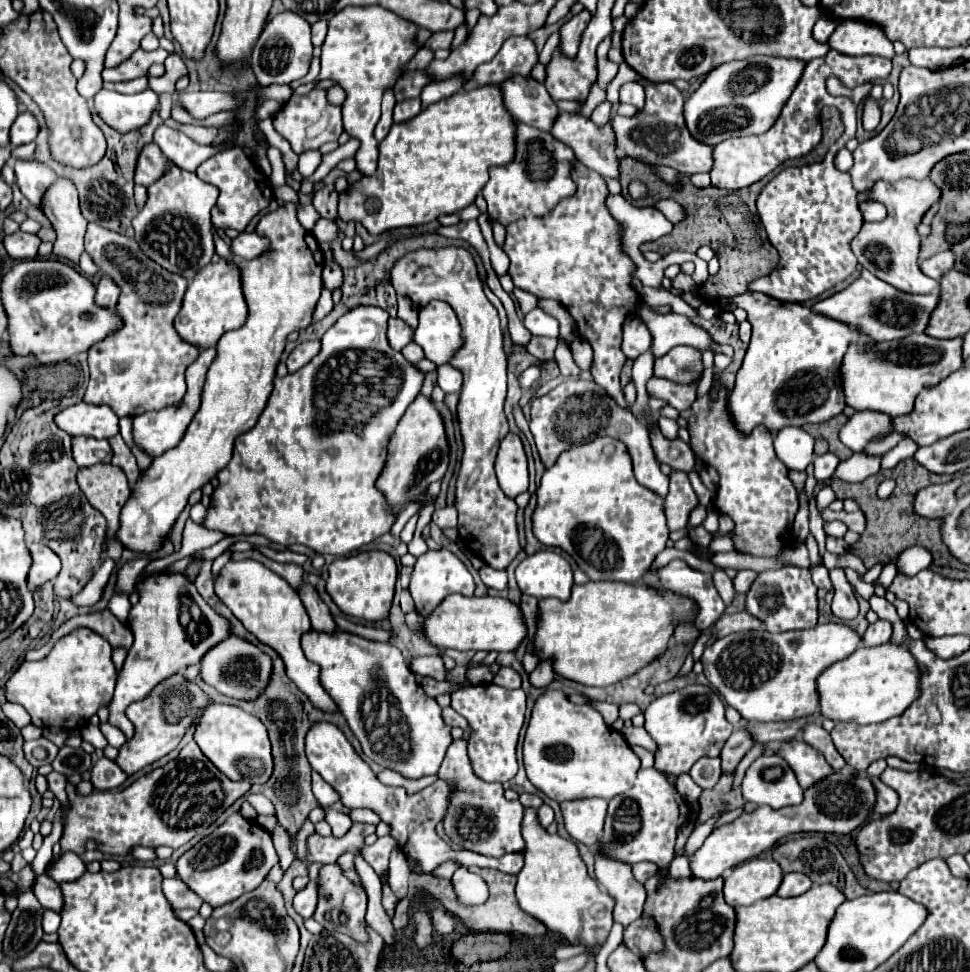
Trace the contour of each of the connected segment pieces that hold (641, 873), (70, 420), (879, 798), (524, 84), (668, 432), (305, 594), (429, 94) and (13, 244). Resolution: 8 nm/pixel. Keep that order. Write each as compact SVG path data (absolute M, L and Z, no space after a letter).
M640 862L640 864L634 864L634 866L632 866L632 872L634 872L634 878L636 878L640 884L644 884L652 874L658 872L658 866L652 864L652 862Z
M78 402L56 416L56 426L60 426L60 430L68 432L70 436L112 438L118 434L118 416L110 406Z
M878 777L874 778L872 782L876 788L876 806L874 806L876 814L890 814L890 812L894 812L896 806L898 806L898 794L892 788L888 788L884 782L880 782Z
M508 78L500 84L506 110L520 122L550 132L554 118L558 116L558 106L552 102L542 82L534 78Z
M660 416L658 418L658 426L660 426L660 430L662 430L662 434L666 438L676 438L678 436L678 424L676 424L676 420L670 420L670 418Z
M304 584L300 588L300 598L302 598L302 602L308 610L308 616L310 616L310 622L312 622L314 630L320 630L320 632L326 632L326 634L332 634L332 632L338 630L328 606L322 602L322 598L318 596L314 586Z
M448 78L448 80L440 80L440 82L432 82L432 84L424 86L424 90L420 94L422 108L426 108L426 106L430 106L430 104L434 104L438 100L444 100L444 98L452 96L460 88L462 88L460 78Z
M18 230L10 236L4 236L4 248L14 260L34 260L38 246L40 238L36 238L36 234L26 234Z

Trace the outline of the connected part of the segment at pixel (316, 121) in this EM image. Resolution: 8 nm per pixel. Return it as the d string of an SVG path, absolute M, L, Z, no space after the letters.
M310 90L304 96L294 94L282 106L282 110L274 116L274 128L276 128L278 134L282 134L290 142L290 146L292 146L292 150L296 154L320 148L326 142L338 140L338 136L342 134L340 106L330 106L326 102L326 90Z

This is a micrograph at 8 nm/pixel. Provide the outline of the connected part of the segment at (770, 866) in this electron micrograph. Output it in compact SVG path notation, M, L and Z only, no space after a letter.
M752 858L752 860L742 862L740 866L734 866L732 870L728 870L724 874L724 900L732 908L750 906L756 900L772 896L778 890L780 882L782 882L782 870L780 870L780 866L776 866L774 860L770 860L770 858Z

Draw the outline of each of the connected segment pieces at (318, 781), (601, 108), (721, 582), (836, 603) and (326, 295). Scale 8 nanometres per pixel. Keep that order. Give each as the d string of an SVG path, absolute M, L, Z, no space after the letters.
M312 772L312 792L314 792L314 796L316 796L316 800L320 802L322 808L328 808L328 806L338 802L338 794L316 772Z
M605 101L600 104L592 113L591 120L598 126L603 126L611 118L611 103Z
M717 570L716 572L714 572L713 582L726 606L731 605L735 596L735 590L732 580L728 577L725 571Z
M834 568L830 572L830 580L834 586L834 600L832 600L832 612L834 616L842 618L842 620L852 620L858 616L858 602L856 596L852 592L852 586L848 584L844 570L842 568Z
M324 288L324 292L322 292L320 300L318 300L318 306L316 306L312 318L314 318L314 320L322 320L322 318L332 310L332 306L334 306L334 302L332 302L332 294Z

